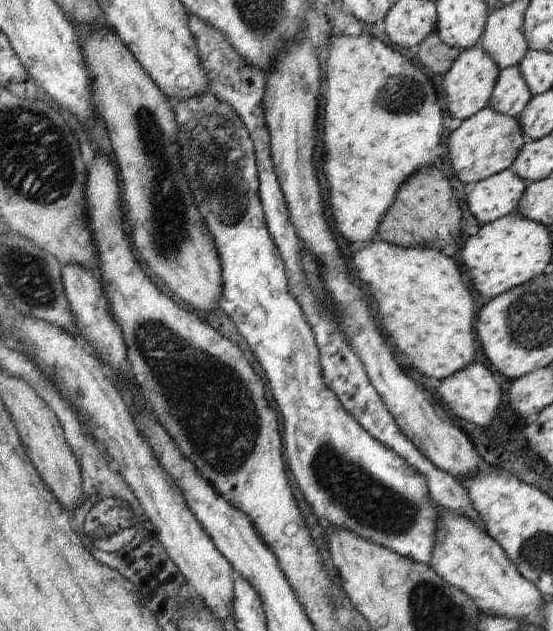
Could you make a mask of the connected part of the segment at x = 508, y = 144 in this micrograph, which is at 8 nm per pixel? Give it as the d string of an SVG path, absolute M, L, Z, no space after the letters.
M490 106L479 111L476 115L465 119L451 135L449 135L449 159L457 179L465 185L478 183L493 175L510 169L519 151L530 142L523 133L517 118L502 115Z

